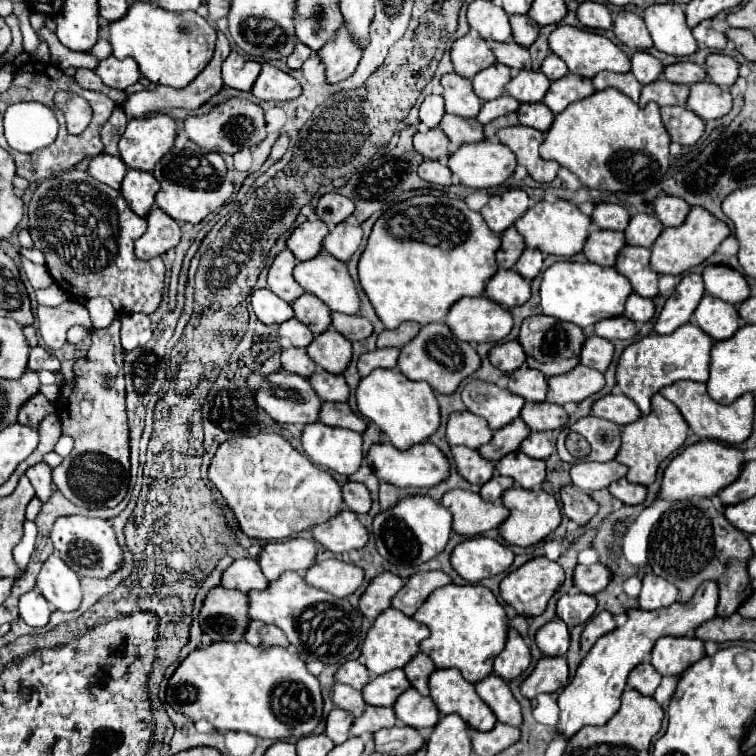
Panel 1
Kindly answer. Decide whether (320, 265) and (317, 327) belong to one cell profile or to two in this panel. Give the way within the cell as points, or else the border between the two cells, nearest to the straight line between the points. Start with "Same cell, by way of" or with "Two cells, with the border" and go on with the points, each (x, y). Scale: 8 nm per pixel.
Two cells, with the border (305, 292), (311, 293), (312, 295), (318, 297), (320, 301), (323, 301), (323, 304), (328, 305), (331, 312)

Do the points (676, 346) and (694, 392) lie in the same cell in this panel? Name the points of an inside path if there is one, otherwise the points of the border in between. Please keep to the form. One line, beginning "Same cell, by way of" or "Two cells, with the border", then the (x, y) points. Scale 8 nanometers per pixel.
Two cells, with the border (660, 392), (660, 389), (663, 389), (664, 387), (671, 385), (672, 383), (677, 383), (678, 381), (683, 380), (695, 381), (706, 384)

